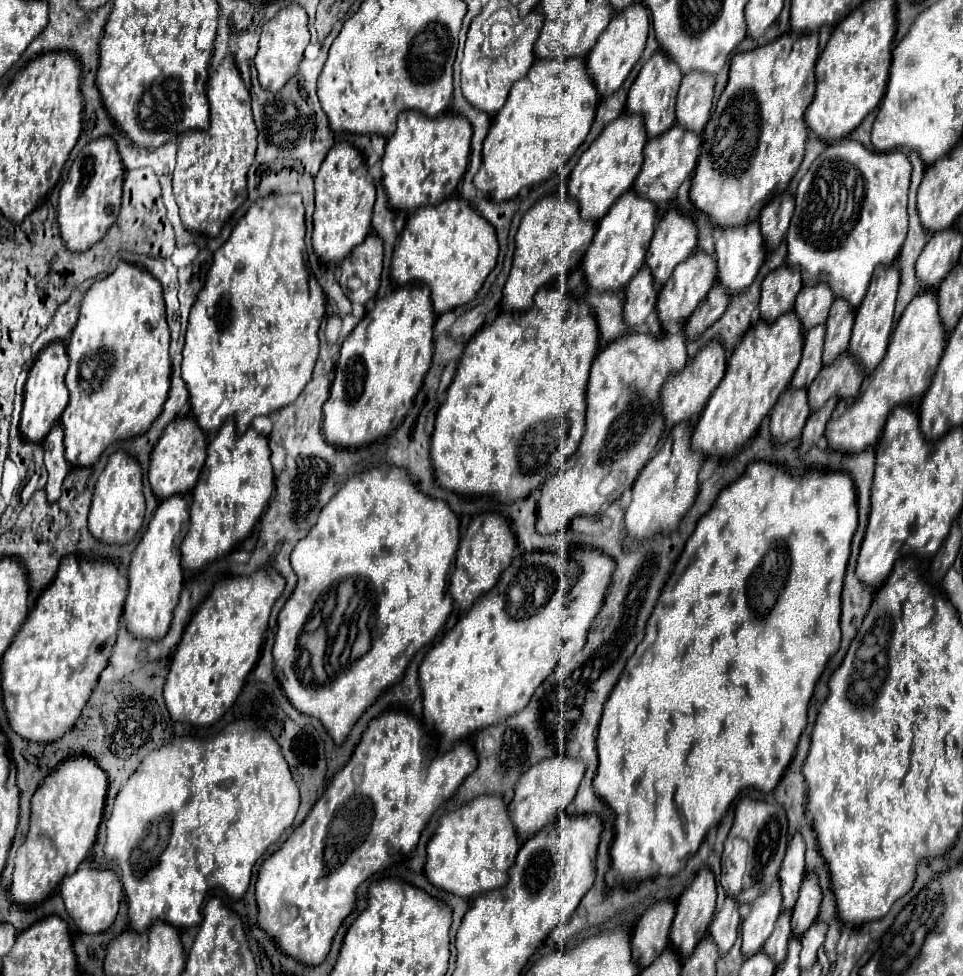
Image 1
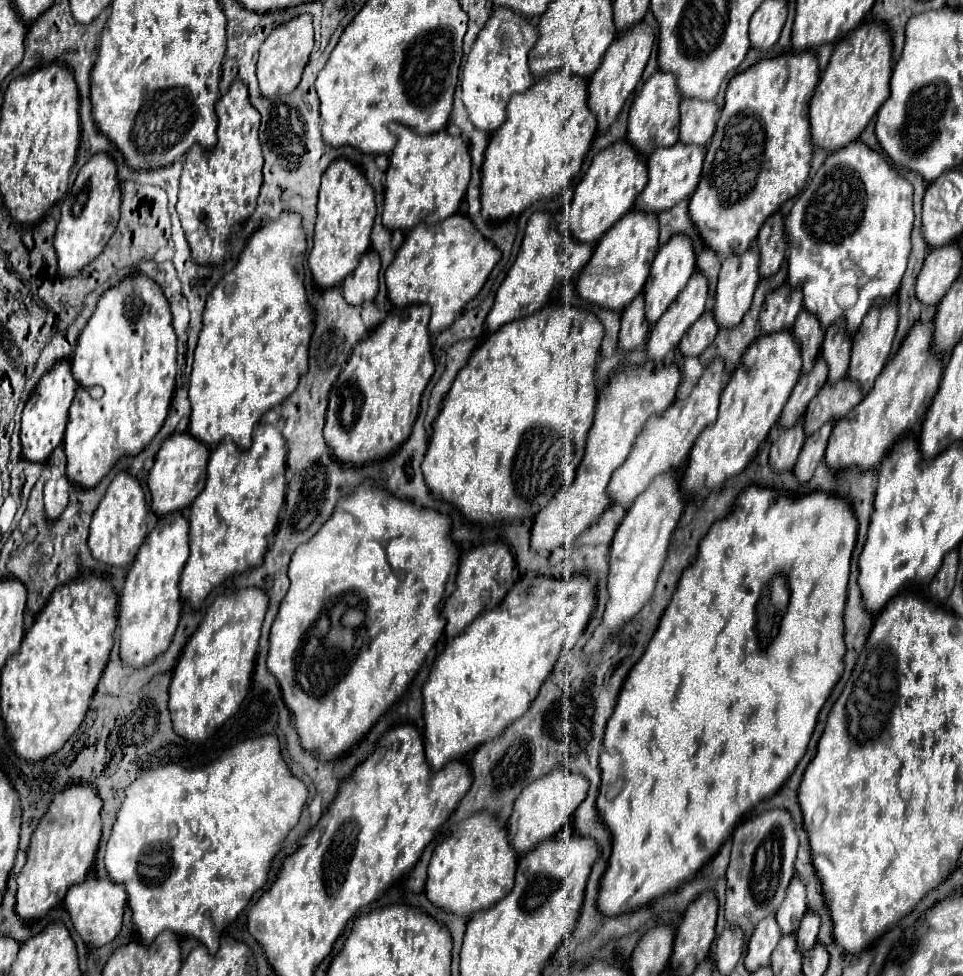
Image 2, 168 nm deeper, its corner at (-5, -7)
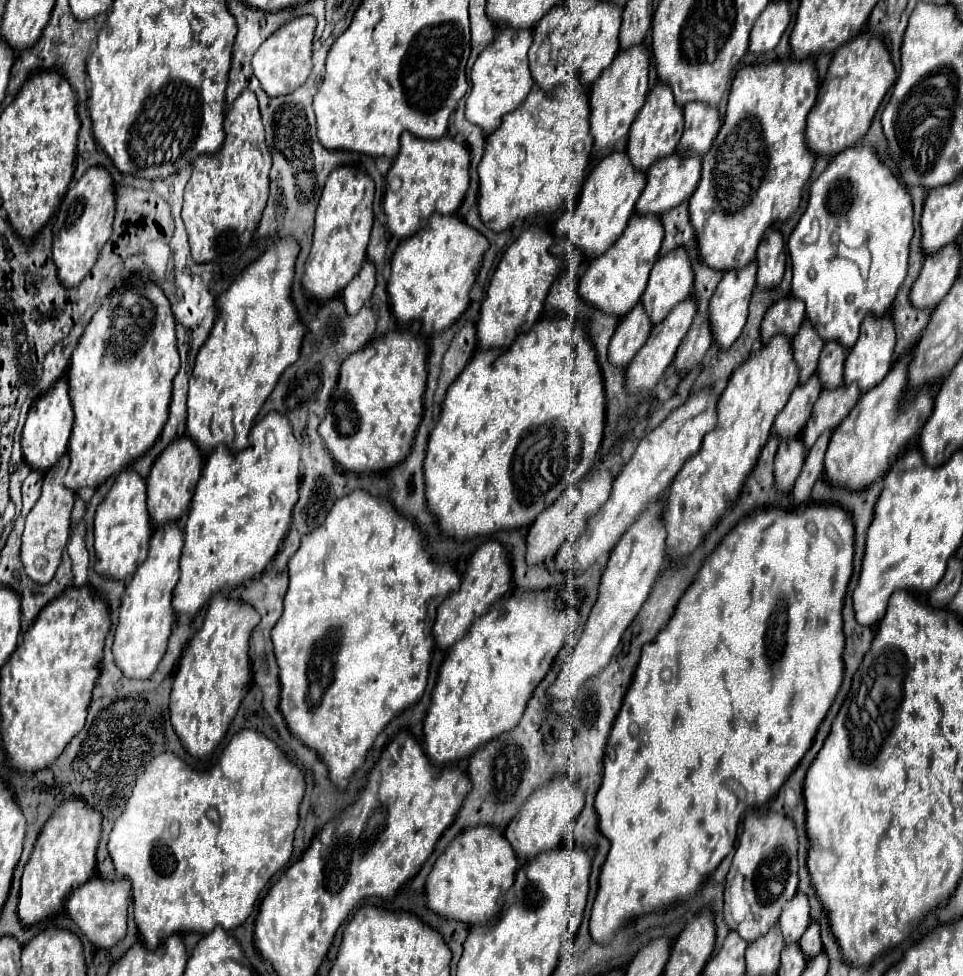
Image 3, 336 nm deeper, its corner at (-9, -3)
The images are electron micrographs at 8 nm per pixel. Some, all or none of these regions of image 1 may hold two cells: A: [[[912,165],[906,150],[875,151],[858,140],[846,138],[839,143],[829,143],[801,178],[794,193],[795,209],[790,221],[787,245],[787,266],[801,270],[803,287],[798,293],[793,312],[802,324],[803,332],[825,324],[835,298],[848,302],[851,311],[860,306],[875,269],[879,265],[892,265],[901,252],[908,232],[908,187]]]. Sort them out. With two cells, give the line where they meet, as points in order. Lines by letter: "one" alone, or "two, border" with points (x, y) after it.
A: two, border (803, 286), (813, 285), (821, 280), (831, 289), (835, 297)

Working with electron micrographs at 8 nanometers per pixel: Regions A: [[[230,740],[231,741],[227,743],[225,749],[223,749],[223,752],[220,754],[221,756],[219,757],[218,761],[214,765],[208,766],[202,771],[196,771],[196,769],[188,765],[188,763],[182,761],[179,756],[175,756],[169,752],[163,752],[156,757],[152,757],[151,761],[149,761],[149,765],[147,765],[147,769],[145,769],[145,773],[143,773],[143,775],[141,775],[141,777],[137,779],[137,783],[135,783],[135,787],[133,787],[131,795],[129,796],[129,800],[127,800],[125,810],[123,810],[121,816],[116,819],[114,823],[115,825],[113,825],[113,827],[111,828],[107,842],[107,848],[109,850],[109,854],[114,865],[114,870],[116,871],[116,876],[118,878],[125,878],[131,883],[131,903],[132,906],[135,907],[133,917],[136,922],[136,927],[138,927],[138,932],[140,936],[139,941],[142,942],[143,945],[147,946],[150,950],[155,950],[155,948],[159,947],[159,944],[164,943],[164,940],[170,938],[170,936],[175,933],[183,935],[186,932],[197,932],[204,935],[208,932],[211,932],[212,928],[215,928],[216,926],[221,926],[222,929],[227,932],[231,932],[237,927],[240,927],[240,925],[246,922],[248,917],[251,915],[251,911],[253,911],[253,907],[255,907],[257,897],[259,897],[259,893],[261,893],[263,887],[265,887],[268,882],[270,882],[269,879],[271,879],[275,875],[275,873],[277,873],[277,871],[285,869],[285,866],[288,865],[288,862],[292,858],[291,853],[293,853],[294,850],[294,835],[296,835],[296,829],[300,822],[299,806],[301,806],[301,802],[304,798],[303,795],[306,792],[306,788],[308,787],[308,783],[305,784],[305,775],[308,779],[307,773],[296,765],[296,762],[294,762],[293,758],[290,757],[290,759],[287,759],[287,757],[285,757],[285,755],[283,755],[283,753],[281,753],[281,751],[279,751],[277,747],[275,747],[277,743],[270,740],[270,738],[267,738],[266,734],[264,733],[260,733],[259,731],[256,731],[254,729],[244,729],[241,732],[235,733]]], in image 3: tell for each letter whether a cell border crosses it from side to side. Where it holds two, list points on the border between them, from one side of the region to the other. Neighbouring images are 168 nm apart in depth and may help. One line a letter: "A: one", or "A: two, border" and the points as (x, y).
A: one

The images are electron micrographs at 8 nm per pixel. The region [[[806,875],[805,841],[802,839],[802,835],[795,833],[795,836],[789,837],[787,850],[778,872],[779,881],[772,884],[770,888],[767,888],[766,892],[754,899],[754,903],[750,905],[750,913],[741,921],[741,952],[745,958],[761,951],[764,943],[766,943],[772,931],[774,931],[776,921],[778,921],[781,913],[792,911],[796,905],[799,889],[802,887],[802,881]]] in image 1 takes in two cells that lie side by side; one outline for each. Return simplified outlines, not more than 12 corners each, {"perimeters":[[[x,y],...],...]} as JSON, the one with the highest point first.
{"perimeters":[[[795,833],[778,876],[781,913],[791,912],[807,875],[805,841]],[[780,881],[741,921],[745,958],[761,951],[781,915]]]}

